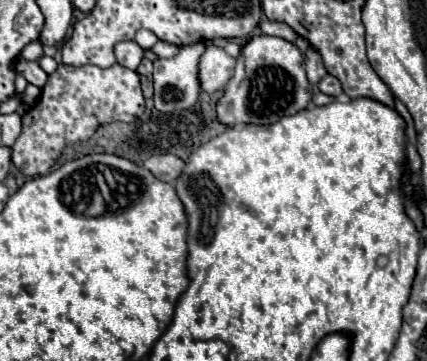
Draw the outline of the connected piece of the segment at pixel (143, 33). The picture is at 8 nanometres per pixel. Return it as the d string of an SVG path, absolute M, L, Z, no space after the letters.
M139 30L137 36L135 36L135 42L137 42L141 48L151 50L151 48L157 44L157 36L155 36L153 32L149 32L149 30Z

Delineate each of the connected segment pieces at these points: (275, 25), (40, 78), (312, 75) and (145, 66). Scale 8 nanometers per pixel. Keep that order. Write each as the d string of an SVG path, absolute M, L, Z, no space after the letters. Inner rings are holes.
M271 20L261 22L259 30L263 34L267 34L267 36L279 36L279 38L283 38L287 42L295 42L297 40L297 34L287 24L283 24L283 22L271 22Z
M17 58L13 62L13 72L15 74L21 74L29 84L35 84L39 88L43 88L45 82L47 82L47 74L39 66L39 62L29 62L25 58Z
M309 48L305 52L305 68L307 68L307 78L309 78L311 84L319 84L321 78L327 74L321 56L313 48Z
M143 58L141 66L137 68L137 74L141 76L141 88L143 88L143 96L147 100L153 98L153 62L149 58Z

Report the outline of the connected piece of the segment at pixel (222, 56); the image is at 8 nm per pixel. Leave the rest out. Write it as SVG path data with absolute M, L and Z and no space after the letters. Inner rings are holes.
M207 46L199 64L199 80L205 92L217 92L225 88L235 70L235 58L231 58L219 46Z

